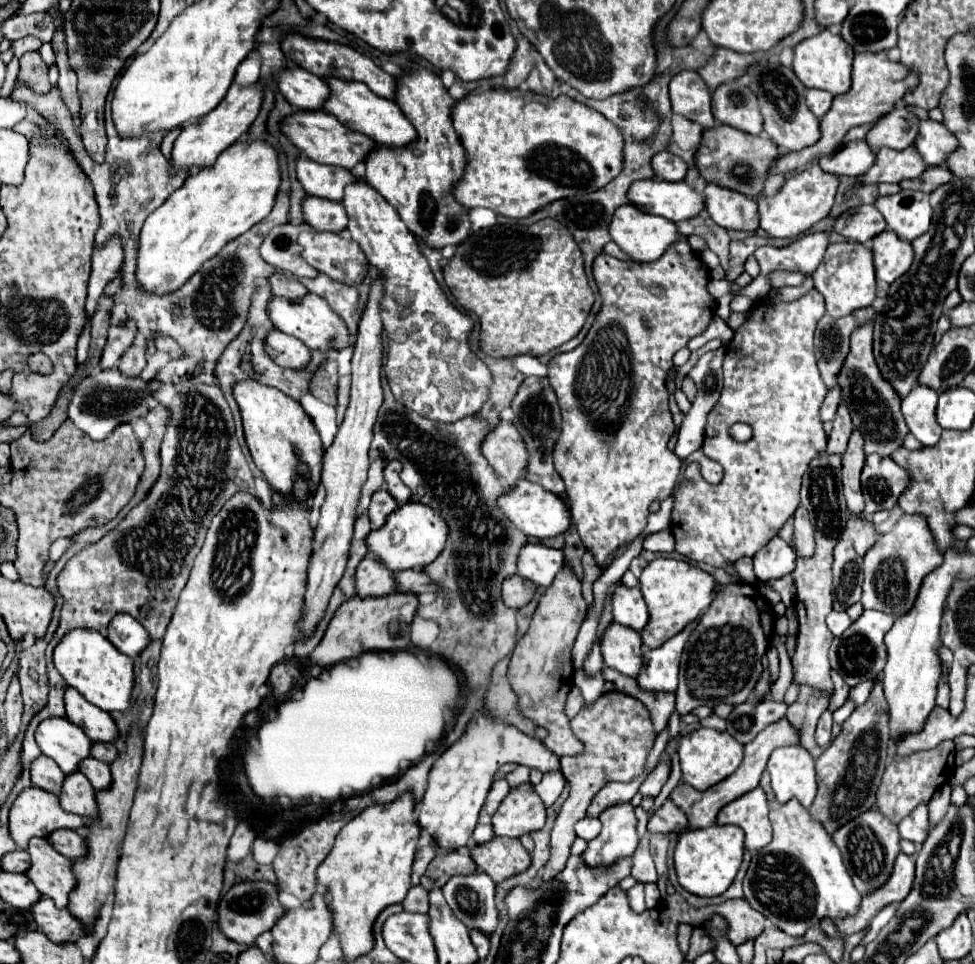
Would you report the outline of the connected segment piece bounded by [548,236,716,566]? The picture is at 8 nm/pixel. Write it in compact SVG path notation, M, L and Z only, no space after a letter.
M688 236L678 238L658 262L648 264L598 254L592 264L592 274L602 298L602 308L578 348L550 358L548 380L562 412L562 432L558 444L554 444L554 468L564 480L570 516L582 544L594 554L596 564L604 566L620 544L642 534L650 504L666 500L680 478L682 462L668 450L668 440L676 426L668 406L666 374L672 368L674 352L708 328L716 314L716 300L708 292L710 268L692 250Z

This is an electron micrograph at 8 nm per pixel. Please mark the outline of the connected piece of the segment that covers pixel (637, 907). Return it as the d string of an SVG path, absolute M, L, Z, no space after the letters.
M636 884L634 888L628 890L628 900L630 900L630 908L634 912L644 912L646 904L644 904L644 886Z

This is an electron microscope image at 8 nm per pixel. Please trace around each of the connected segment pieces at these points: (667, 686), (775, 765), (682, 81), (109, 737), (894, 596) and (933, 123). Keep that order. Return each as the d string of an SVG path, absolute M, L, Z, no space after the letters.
M696 622L686 626L682 632L672 636L660 648L646 650L642 656L642 670L638 672L638 684L644 690L652 692L676 692L678 684L678 666L684 644L688 642L690 634L694 632Z
M802 746L776 748L768 760L772 790L778 802L798 798L802 806L810 806L816 796L814 758Z
M682 70L670 80L672 110L684 118L698 122L702 128L712 128L714 116L710 112L710 92L698 72Z
M72 686L66 688L64 704L66 704L66 718L78 724L90 740L112 742L118 736L112 716L106 714L104 710L98 710L98 706L86 702L86 698L82 698L82 694L78 694L78 690L74 690Z
M904 514L898 524L878 538L878 542L864 556L864 584L862 584L862 606L902 616L916 600L922 578L942 564L944 554L932 536L932 530L922 514Z
M928 118L920 120L920 130L914 146L928 166L936 166L958 148L958 140L954 138L954 134L950 134L950 130L946 130L944 122Z

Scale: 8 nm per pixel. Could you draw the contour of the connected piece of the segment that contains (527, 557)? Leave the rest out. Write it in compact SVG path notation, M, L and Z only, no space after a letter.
M526 544L518 554L518 574L538 586L550 586L564 566L564 552L544 544Z

